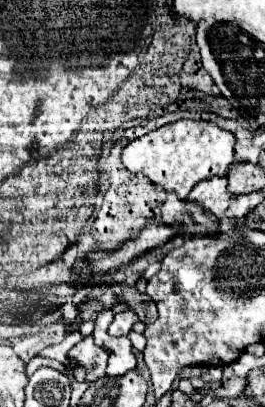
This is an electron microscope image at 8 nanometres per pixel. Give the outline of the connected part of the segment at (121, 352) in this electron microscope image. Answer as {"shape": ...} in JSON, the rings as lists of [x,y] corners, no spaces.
{"shape":[[[107,309],[95,319],[95,343],[109,353],[109,363],[107,363],[107,375],[123,375],[129,369],[135,369],[135,355],[129,337],[111,337],[107,333],[109,323],[113,321],[113,313]]]}

